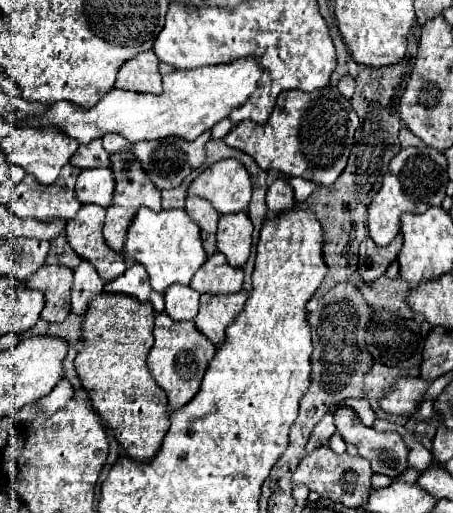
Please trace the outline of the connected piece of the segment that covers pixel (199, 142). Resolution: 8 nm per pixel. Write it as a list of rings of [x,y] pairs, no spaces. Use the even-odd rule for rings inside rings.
[[[204,131],[194,141],[186,141],[182,137],[164,137],[158,141],[140,141],[134,145],[134,153],[158,189],[174,189],[184,181],[186,175],[190,175],[194,169],[198,169],[204,163],[206,143],[210,139],[212,139],[210,131]]]

